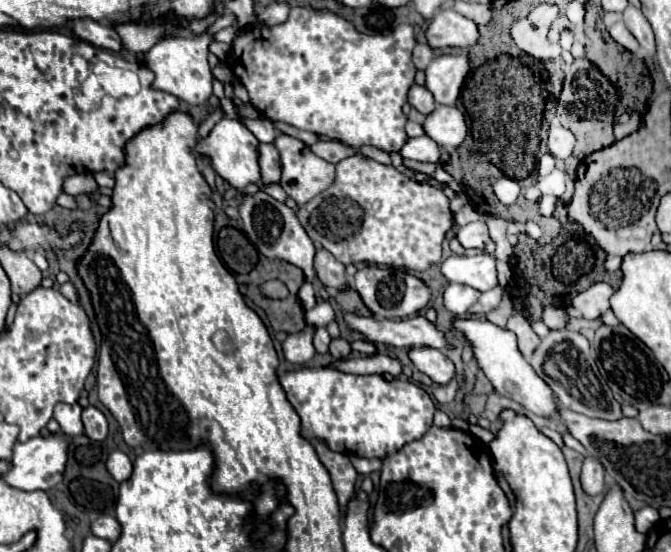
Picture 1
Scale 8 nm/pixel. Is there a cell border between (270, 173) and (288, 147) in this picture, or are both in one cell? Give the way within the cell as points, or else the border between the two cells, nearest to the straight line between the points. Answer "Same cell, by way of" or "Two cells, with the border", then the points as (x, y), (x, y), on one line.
Two cells, with the border (274, 144), (277, 147), (277, 150), (279, 151), (281, 157), (282, 174), (280, 184)

